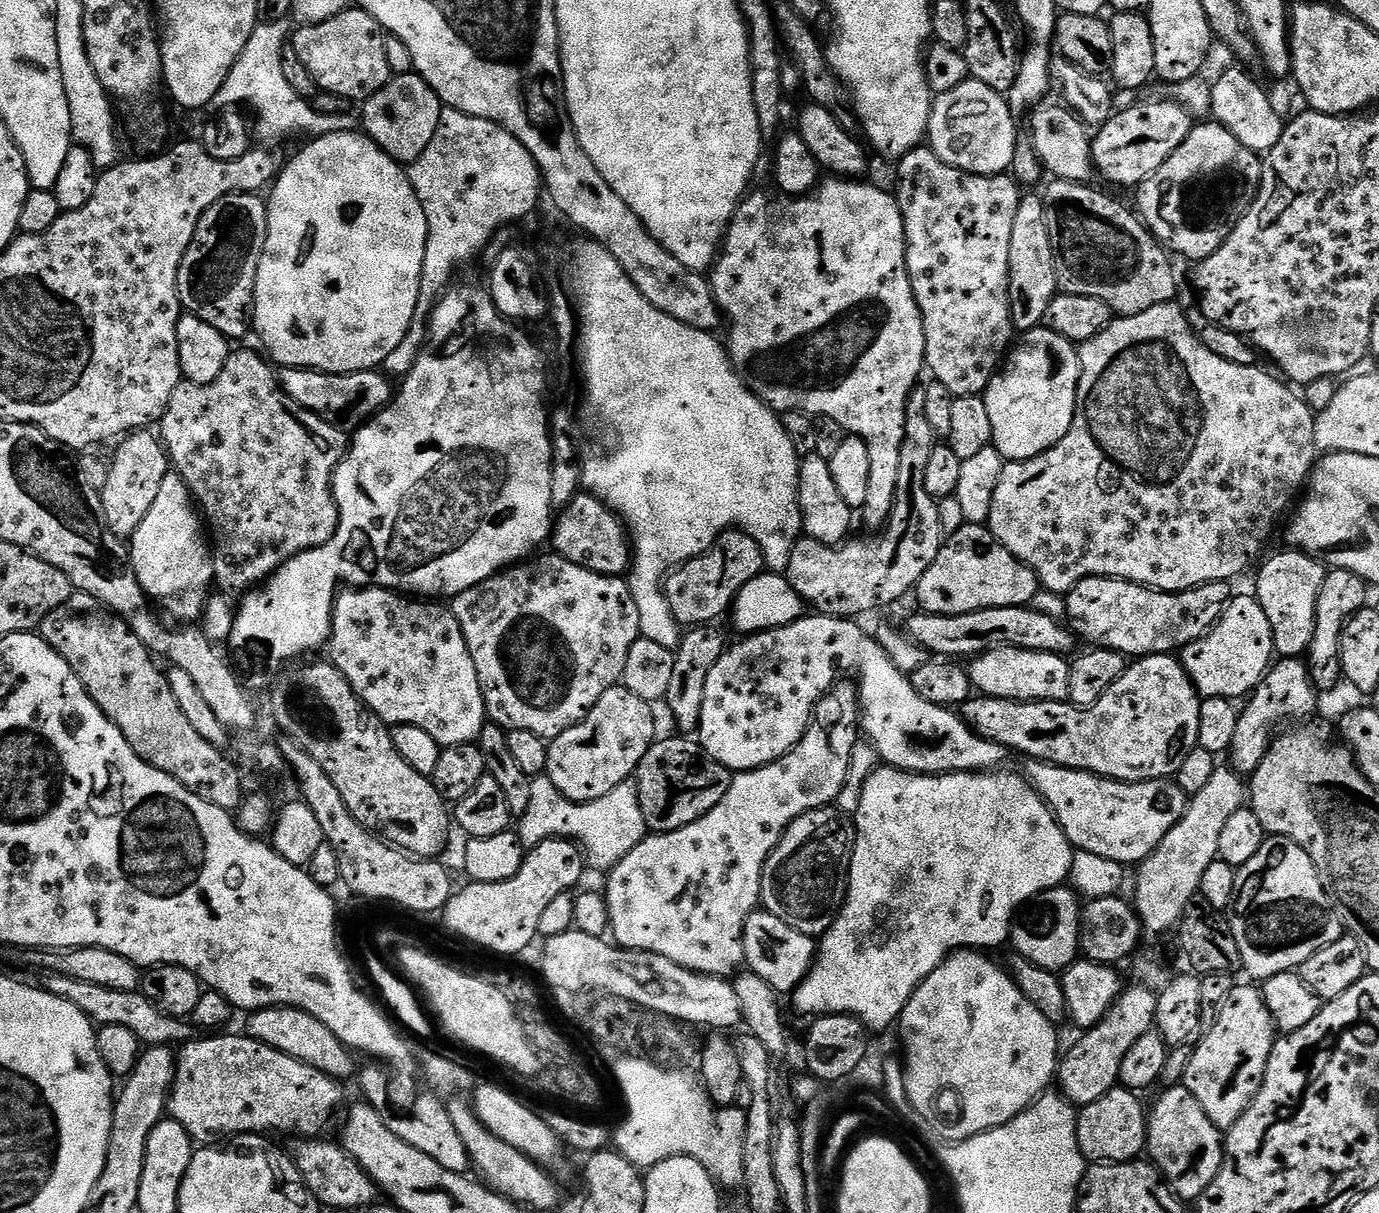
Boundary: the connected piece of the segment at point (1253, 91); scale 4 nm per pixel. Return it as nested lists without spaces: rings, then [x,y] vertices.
[[[1228,68],[1216,81],[1211,81],[1212,102],[1211,115],[1215,123],[1222,125],[1242,146],[1246,146],[1251,152],[1263,154],[1271,150],[1274,142],[1282,138],[1285,121],[1280,120],[1276,108],[1272,105],[1270,97],[1264,93],[1263,88],[1254,80],[1251,80],[1240,68]]]

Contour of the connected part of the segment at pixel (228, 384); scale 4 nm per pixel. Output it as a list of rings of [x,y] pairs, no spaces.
[[[248,348],[235,349],[229,351],[226,366],[214,382],[180,383],[158,425],[171,467],[186,482],[210,529],[215,587],[229,598],[243,597],[290,558],[330,542],[340,521],[341,505],[332,497],[332,475],[348,452],[349,433],[298,406],[280,387],[273,365],[261,356]]]

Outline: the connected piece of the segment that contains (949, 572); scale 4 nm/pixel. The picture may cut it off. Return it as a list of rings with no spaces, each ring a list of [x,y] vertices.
[[[965,522],[941,543],[938,558],[934,558],[926,574],[922,574],[916,584],[914,597],[923,611],[949,616],[1002,606],[1022,608],[1031,605],[1039,591],[1041,586],[1035,570],[1010,554],[1010,550],[999,544],[985,525]]]

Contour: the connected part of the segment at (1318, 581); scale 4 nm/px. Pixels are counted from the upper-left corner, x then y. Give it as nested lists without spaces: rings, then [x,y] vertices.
[[[1287,550],[1276,552],[1260,568],[1256,576],[1254,595],[1270,622],[1273,649],[1281,657],[1296,658],[1307,649],[1316,625],[1316,607],[1318,594],[1322,590],[1322,582],[1326,568],[1317,557],[1307,552]]]

